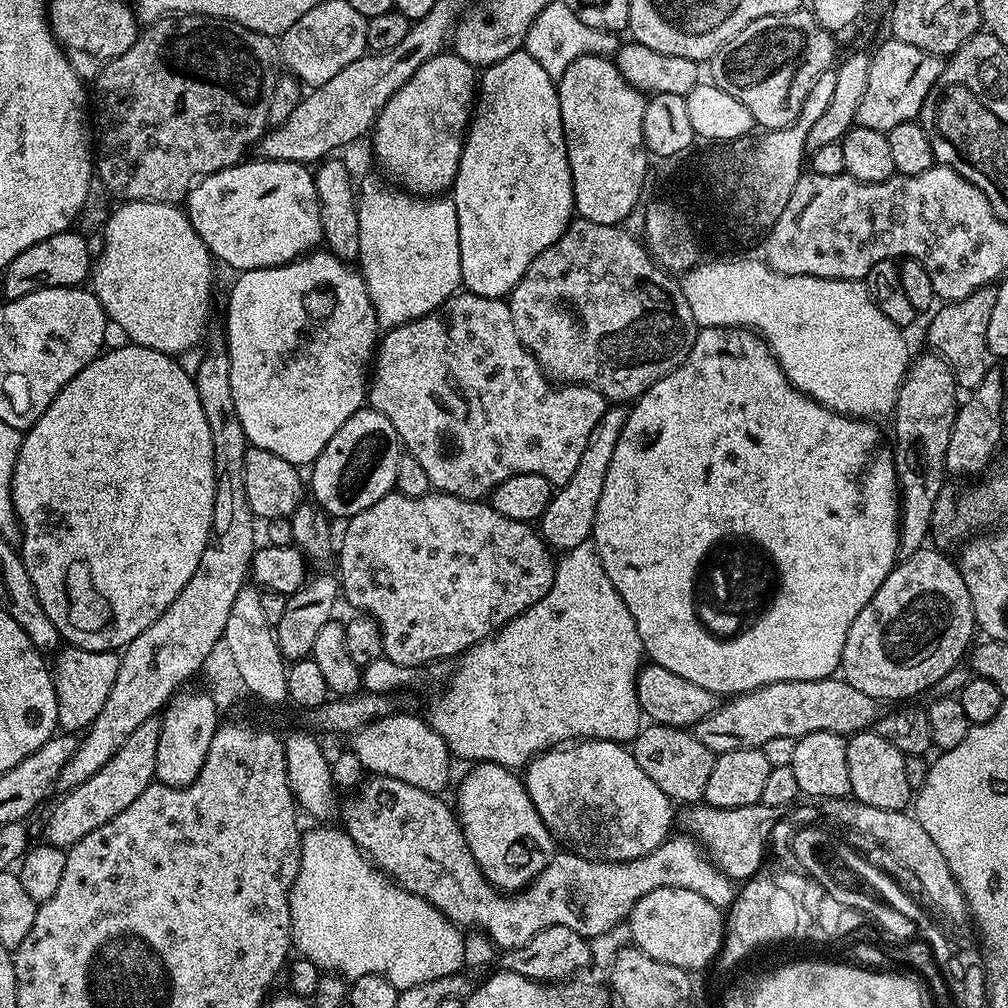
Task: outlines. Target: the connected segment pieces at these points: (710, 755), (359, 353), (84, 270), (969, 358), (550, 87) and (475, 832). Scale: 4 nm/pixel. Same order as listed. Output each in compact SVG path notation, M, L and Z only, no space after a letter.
M649 723L641 727L630 742L630 751L634 762L646 770L646 774L668 795L669 800L681 805L692 806L703 801L706 781L710 779L710 770L714 770L717 753L712 752L691 732L682 728L671 728L665 724Z
M313 250L291 260L289 264L279 264L273 268L255 268L249 272L240 272L237 277L232 284L232 293L228 296L226 343L230 362L230 386L234 390L234 406L238 406L238 418L242 422L242 430L251 447L270 450L270 454L278 454L278 458L286 458L286 462L297 466L311 465L322 454L326 442L330 442L330 438L334 438L334 434L342 430L346 421L355 412L361 411L366 404L370 365L378 347L378 325L376 311L364 285L364 276L351 263L338 259L333 252Z
M76 230L59 232L26 250L19 252L11 262L2 269L4 276L4 300L17 300L34 290L43 288L74 288L83 285L89 279L94 267L94 252L76 233Z
M989 286L974 290L974 294L961 300L941 303L931 313L932 321L928 324L928 344L932 348L929 349L948 363L961 389L976 388L978 382L982 382L982 378L986 378L988 373L990 353L986 342L986 330L990 326L990 313L994 310L995 301L996 288Z
M523 50L516 51L509 57L502 58L501 61L489 64L483 69L482 75L479 77L478 99L475 101L474 111L471 113L470 123L464 138L464 149L458 162L456 180L450 189L450 199L458 214L460 278L467 291L479 296L485 296L491 300L507 297L511 293L512 287L526 274L530 262L534 262L534 258L538 258L538 254L542 254L542 250L554 246L554 242L558 242L558 238L564 236L564 231L574 219L574 190L570 178L570 162L566 154L566 142L562 130L556 85L557 81L552 80L550 74L546 74L546 70L542 70L542 66L538 66L538 62L534 62L534 58L530 58L530 54Z
M476 762L456 792L454 811L460 829L484 877L501 893L527 888L532 879L552 861L554 837L542 822L523 779L500 764Z

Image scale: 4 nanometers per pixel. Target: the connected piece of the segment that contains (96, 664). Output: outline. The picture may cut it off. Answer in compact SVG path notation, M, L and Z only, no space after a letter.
M64 646L55 653L56 697L58 698L58 725L65 733L83 733L98 718L110 690L114 687L114 678L118 678L120 658L116 652L91 652L85 648Z

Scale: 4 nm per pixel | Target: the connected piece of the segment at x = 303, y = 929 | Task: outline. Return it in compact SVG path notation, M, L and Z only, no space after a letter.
M312 826L312 828L303 833L300 841L300 869L294 878L292 888L288 891L288 901L290 902L290 922L292 923L292 943L295 951L303 959L314 962L314 966L320 968L321 973L335 973L344 978L345 981L351 982L362 978L362 974L378 974L386 978L398 990L413 988L422 982L434 982L434 978L449 976L464 968L462 962L462 946L464 945L465 933L457 925L444 917L444 913L436 908L430 901L423 900L421 896L410 894L405 888L398 884L393 884L367 856L361 853L356 843L348 836L343 827L328 828L332 826Z

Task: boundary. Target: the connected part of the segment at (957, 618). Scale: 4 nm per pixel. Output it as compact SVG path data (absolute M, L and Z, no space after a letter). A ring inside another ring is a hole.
M925 546L919 548L914 554L903 557L896 567L890 570L890 574L886 574L886 582L882 582L882 586L878 586L874 598L870 598L870 602L866 602L862 614L858 614L858 618L854 618L854 622L850 626L850 634L846 634L846 646L842 650L842 658L840 659L842 678L847 684L854 686L854 690L862 690L862 694L870 694L870 698L881 702L887 702L887 700L896 700L892 702L908 702L911 701L908 700L911 696L916 696L919 692L927 693L931 690L941 678L946 674L950 674L952 668L957 667L963 661L960 660L963 656L965 659L966 653L973 643L972 632L975 633L977 631L974 606L970 602L970 590L966 590L966 582L962 582L962 574L960 573L957 561L953 557L951 560L948 556L951 555L945 554L935 547Z

